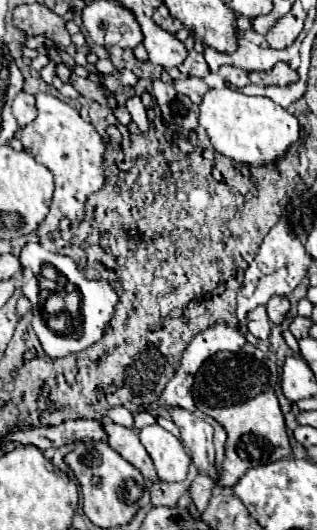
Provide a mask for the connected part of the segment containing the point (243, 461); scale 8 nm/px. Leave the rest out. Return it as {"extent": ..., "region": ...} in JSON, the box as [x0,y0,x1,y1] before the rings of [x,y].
{"extent":[192,353,292,487],"region":[[[216,353],[208,361],[204,361],[200,371],[196,373],[192,385],[196,407],[208,417],[216,419],[228,435],[224,447],[224,463],[218,477],[220,487],[236,485],[236,481],[250,467],[266,465],[292,453],[284,415],[274,393],[274,383],[278,383],[276,363],[272,363],[270,359],[258,361],[254,355],[246,353]]]}

